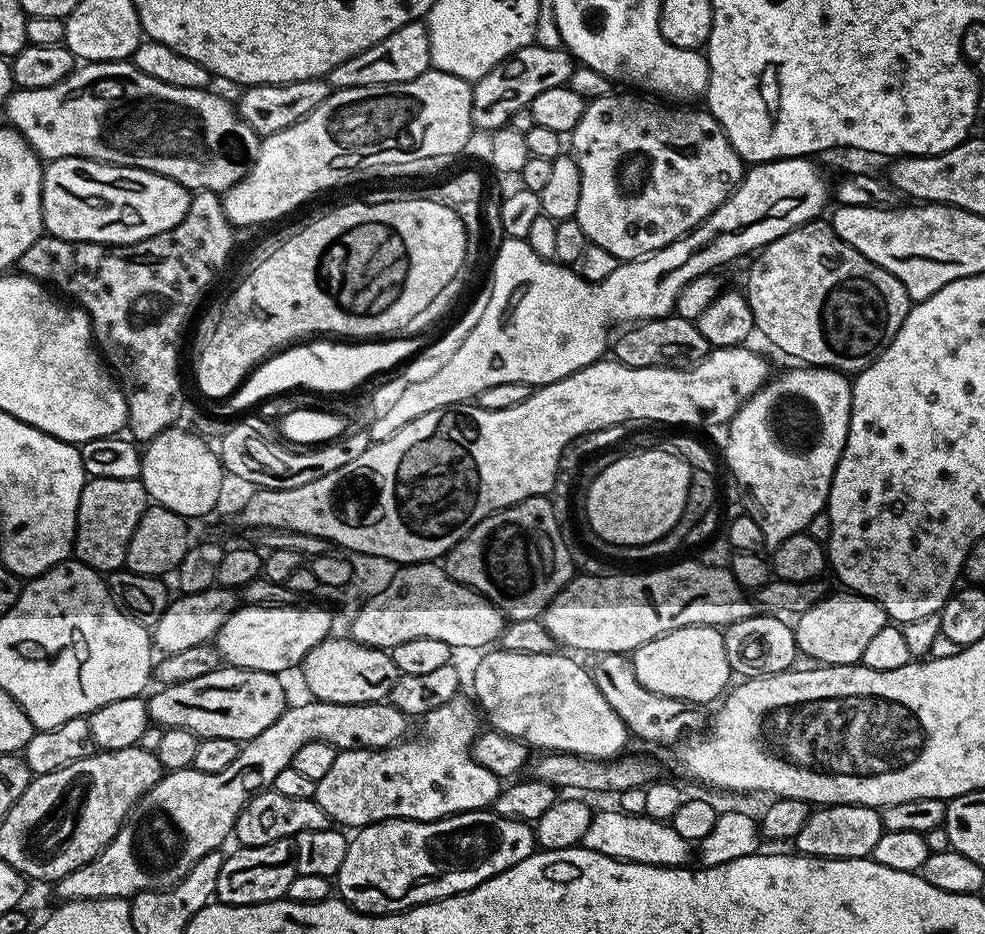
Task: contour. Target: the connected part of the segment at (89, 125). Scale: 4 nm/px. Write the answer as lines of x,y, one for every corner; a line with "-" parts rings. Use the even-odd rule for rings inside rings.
98,60
84,62
79,65
60,84
46,86
42,90
26,90
16,88
8,97
8,103
3,105
2,112
8,115
7,123
22,134
22,138
40,157
41,161
57,160
63,156
81,156
87,160
101,160
104,164
121,164
127,168
141,168
150,170
154,174
162,174
174,182
178,182
189,190
207,190
217,194
223,194
235,186
239,180
248,173
248,165
252,163
252,157
256,155
258,137
245,120
240,119
239,111
228,100
215,96
212,90
199,88
198,90
186,90
178,86
166,86
166,82
158,82
158,78
150,78
150,74
142,74
142,70
135,68
128,60

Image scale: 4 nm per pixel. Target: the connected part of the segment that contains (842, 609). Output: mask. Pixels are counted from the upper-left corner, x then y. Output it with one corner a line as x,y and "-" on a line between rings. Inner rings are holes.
825,595
822,602
795,617
794,631
799,655
810,656
822,666
859,664
862,650
866,650
866,645
877,636
878,630
890,623
886,610
877,600
871,600
869,596
843,595

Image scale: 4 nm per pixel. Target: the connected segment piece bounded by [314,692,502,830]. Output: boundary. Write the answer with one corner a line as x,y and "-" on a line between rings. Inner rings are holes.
461,692
450,698
446,706
438,706
438,710
428,712
426,720
429,724
424,728
428,737
425,740
408,738
388,748
337,751
334,766
330,766
324,777
316,781
314,797
316,804
322,806
322,810
328,815
329,821
345,829
359,830
367,824
381,824
383,820
441,820
447,816
456,816
459,812
483,812
491,809
500,793
502,780
472,757
472,742
480,732
478,722
482,720
482,716
473,699
466,696

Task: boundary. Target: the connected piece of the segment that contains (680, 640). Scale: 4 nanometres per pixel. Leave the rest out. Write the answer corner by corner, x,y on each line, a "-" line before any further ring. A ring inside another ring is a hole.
710,624
664,632
658,638
638,646
631,653
631,658
634,670
646,690
701,706
708,706
711,700
719,701
729,687
728,679
734,676
727,661
724,633

